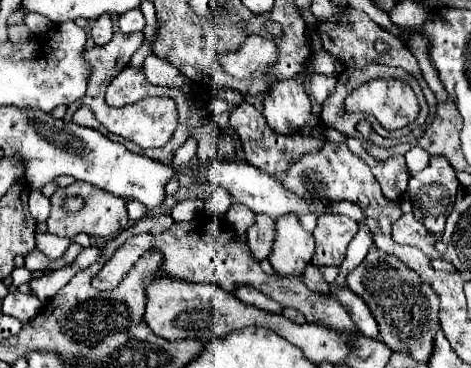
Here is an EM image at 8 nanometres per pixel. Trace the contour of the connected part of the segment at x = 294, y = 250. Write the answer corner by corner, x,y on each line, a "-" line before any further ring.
284,215
276,219
276,241
270,253
270,265
280,277
302,275
314,255
314,237
304,231
298,217

